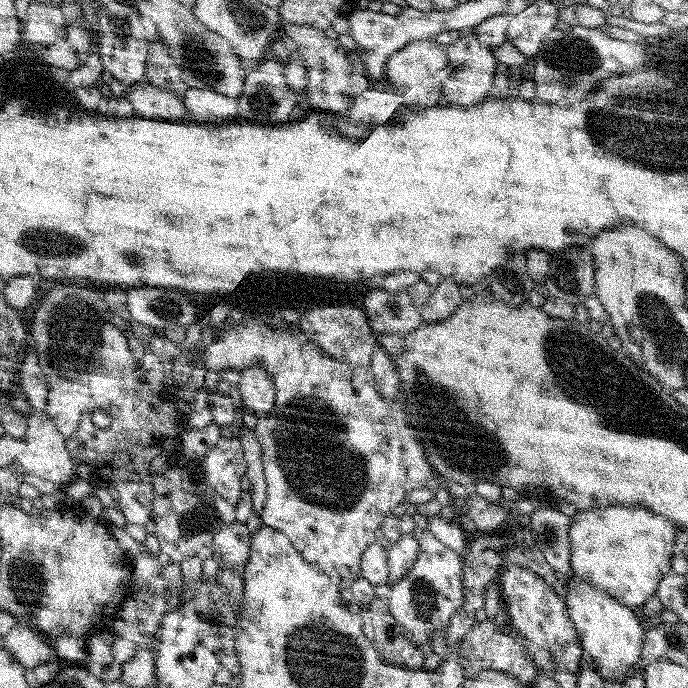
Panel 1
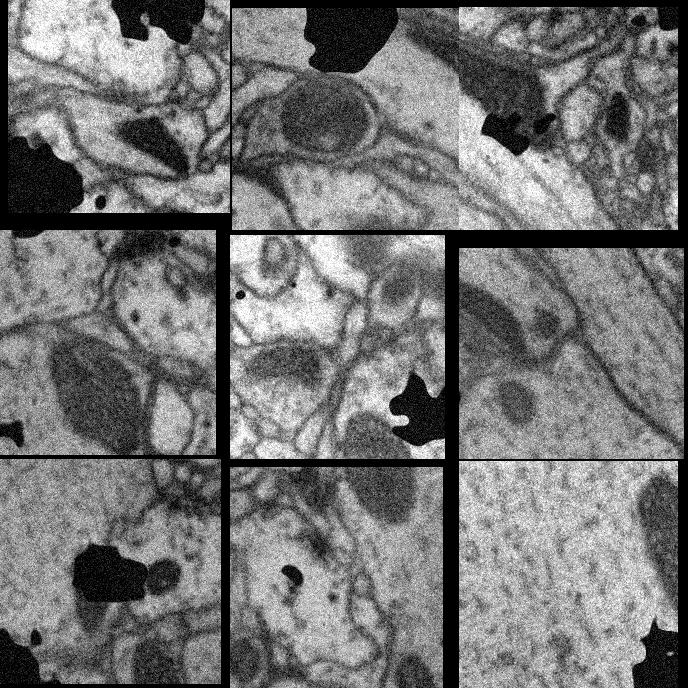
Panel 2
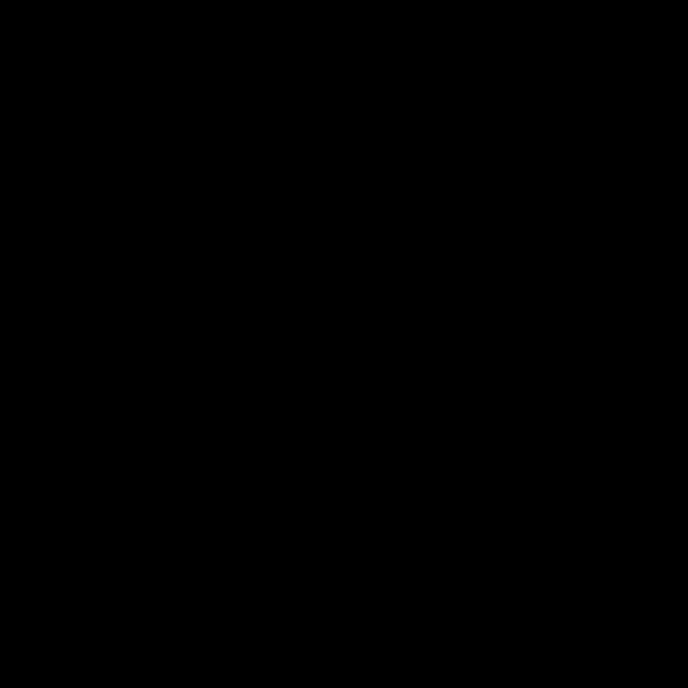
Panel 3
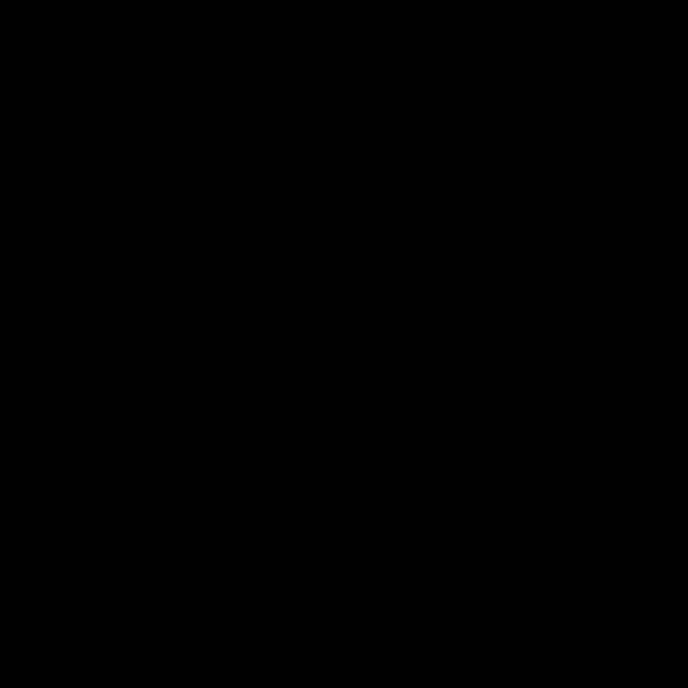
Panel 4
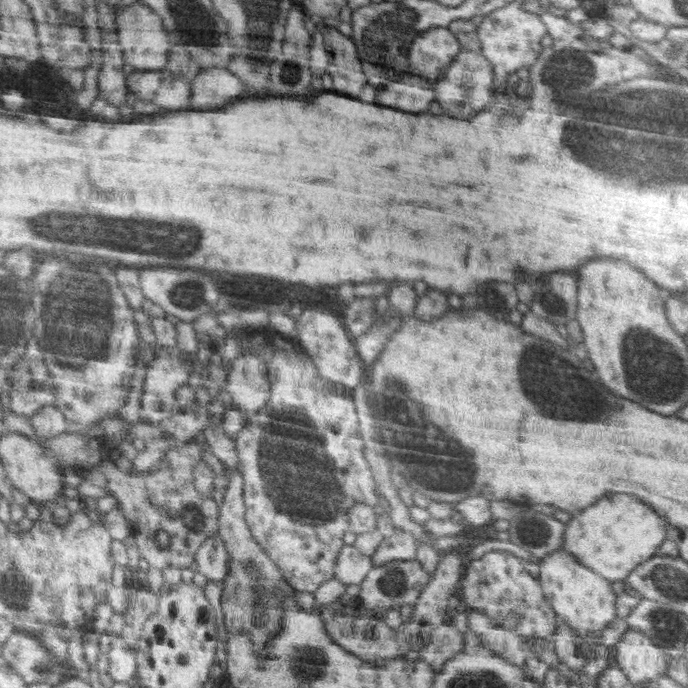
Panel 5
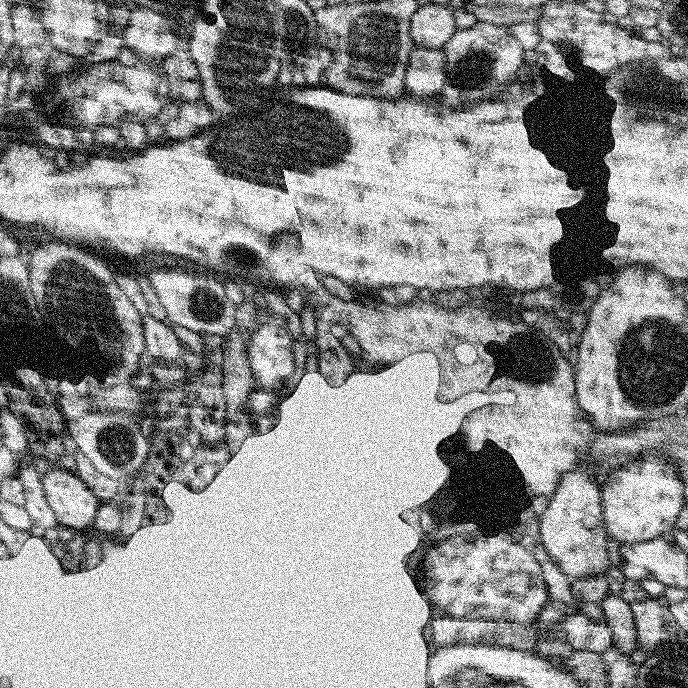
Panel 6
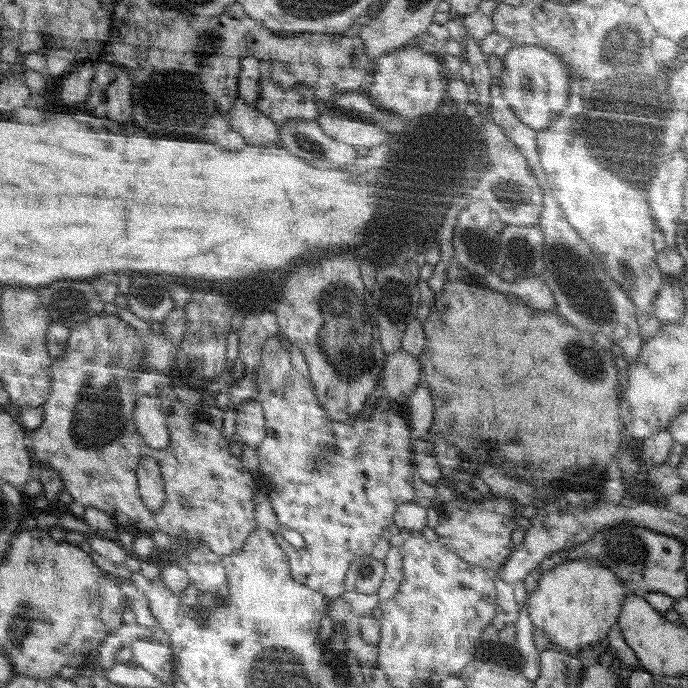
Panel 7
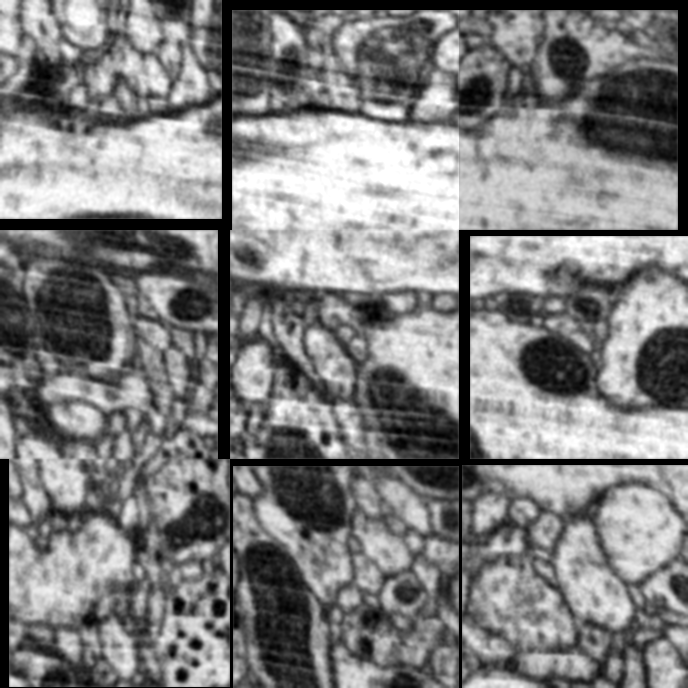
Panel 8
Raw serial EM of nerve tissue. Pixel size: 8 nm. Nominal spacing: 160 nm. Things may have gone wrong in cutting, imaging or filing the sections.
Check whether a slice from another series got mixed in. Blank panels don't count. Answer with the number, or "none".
2

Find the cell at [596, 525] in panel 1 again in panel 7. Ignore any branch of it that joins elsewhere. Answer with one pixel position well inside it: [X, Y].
[577, 603]

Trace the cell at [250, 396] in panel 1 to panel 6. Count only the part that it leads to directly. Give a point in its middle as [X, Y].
[270, 354]

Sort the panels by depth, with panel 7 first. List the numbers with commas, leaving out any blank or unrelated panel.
7, 1, 5, 8, 6

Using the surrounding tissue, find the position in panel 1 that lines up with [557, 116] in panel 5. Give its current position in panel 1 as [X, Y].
[570, 101]

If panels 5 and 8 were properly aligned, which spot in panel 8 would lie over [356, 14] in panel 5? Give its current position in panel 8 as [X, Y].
[360, 31]

